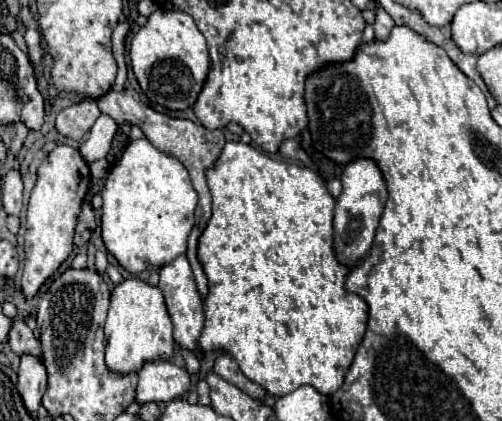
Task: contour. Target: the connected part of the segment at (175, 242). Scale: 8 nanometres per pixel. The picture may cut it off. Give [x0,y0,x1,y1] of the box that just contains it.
[101,138,199,274]

